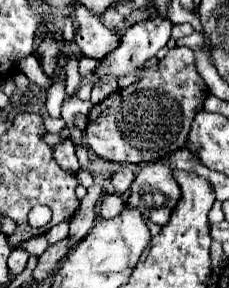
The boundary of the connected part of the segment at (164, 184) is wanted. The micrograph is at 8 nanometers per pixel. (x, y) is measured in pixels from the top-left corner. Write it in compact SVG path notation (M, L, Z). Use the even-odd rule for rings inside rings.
M158 160L136 176L130 188L128 202L142 210L144 218L156 224L168 224L172 210L180 200L180 186L176 184L168 162Z

